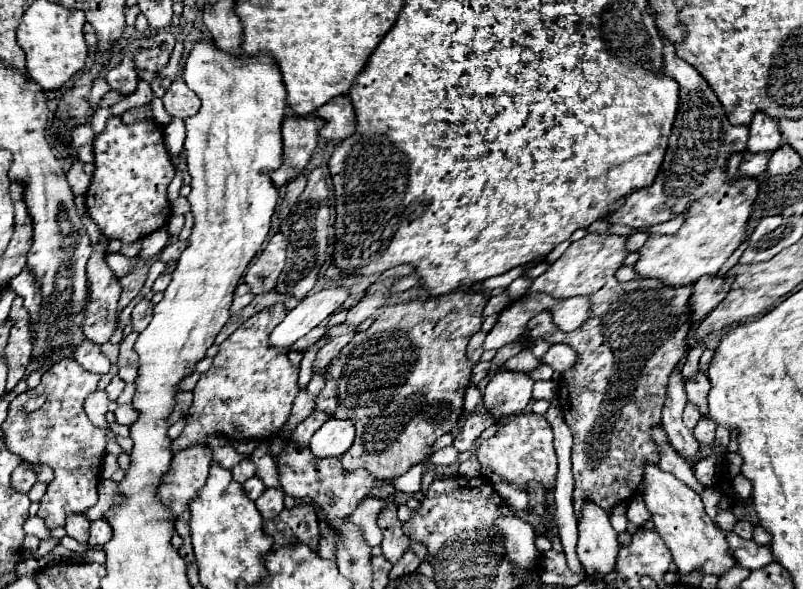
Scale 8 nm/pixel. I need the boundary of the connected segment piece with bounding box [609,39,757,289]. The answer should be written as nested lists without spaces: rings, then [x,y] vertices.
[[[665,39],[663,59],[665,73],[681,87],[679,111],[669,137],[667,155],[655,183],[627,197],[625,205],[611,213],[609,221],[623,225],[623,217],[629,217],[629,225],[639,229],[661,223],[661,217],[659,221],[653,221],[653,215],[661,215],[661,211],[685,213],[683,227],[675,235],[651,235],[639,249],[639,261],[635,263],[640,278],[661,279],[665,287],[679,289],[695,283],[703,275],[715,275],[741,245],[751,205],[757,195],[757,181],[737,175],[735,183],[731,183],[723,173],[725,159],[735,151],[745,151],[749,135],[747,127],[735,127],[725,119],[725,111],[707,81],[675,55],[669,39]]]

